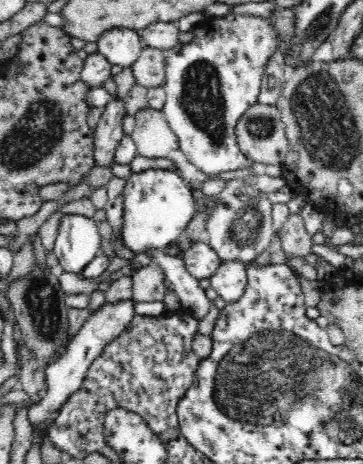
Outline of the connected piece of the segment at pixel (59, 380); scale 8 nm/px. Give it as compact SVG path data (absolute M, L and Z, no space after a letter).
M132 299L117 300L116 302L106 301L99 309L91 311L80 330L66 344L64 352L45 368L47 394L38 404L29 405L28 408L28 415L30 415L34 429L40 421L50 416L52 410L59 410L65 398L82 384L85 372L94 359L109 342L112 342L113 338L120 336L126 330L134 316L136 316L135 301Z

